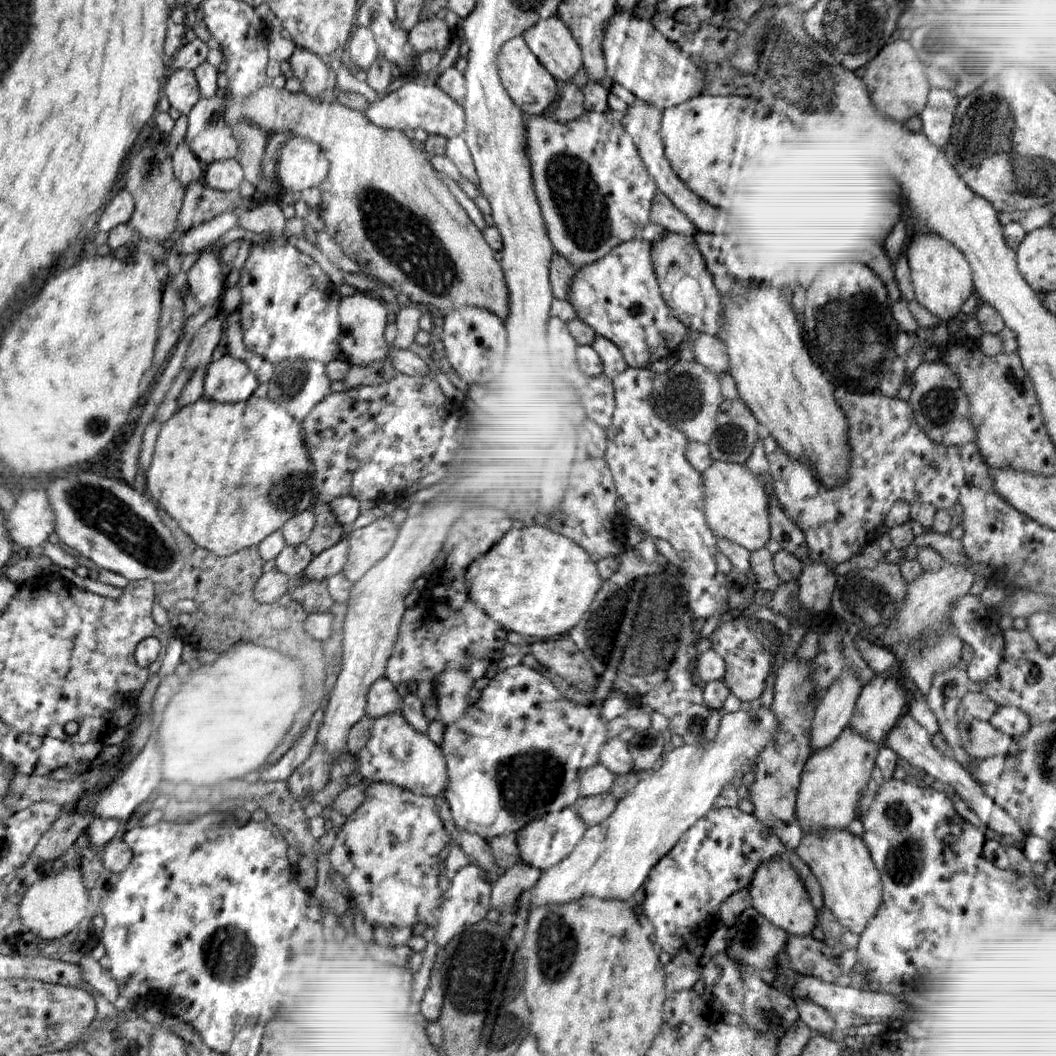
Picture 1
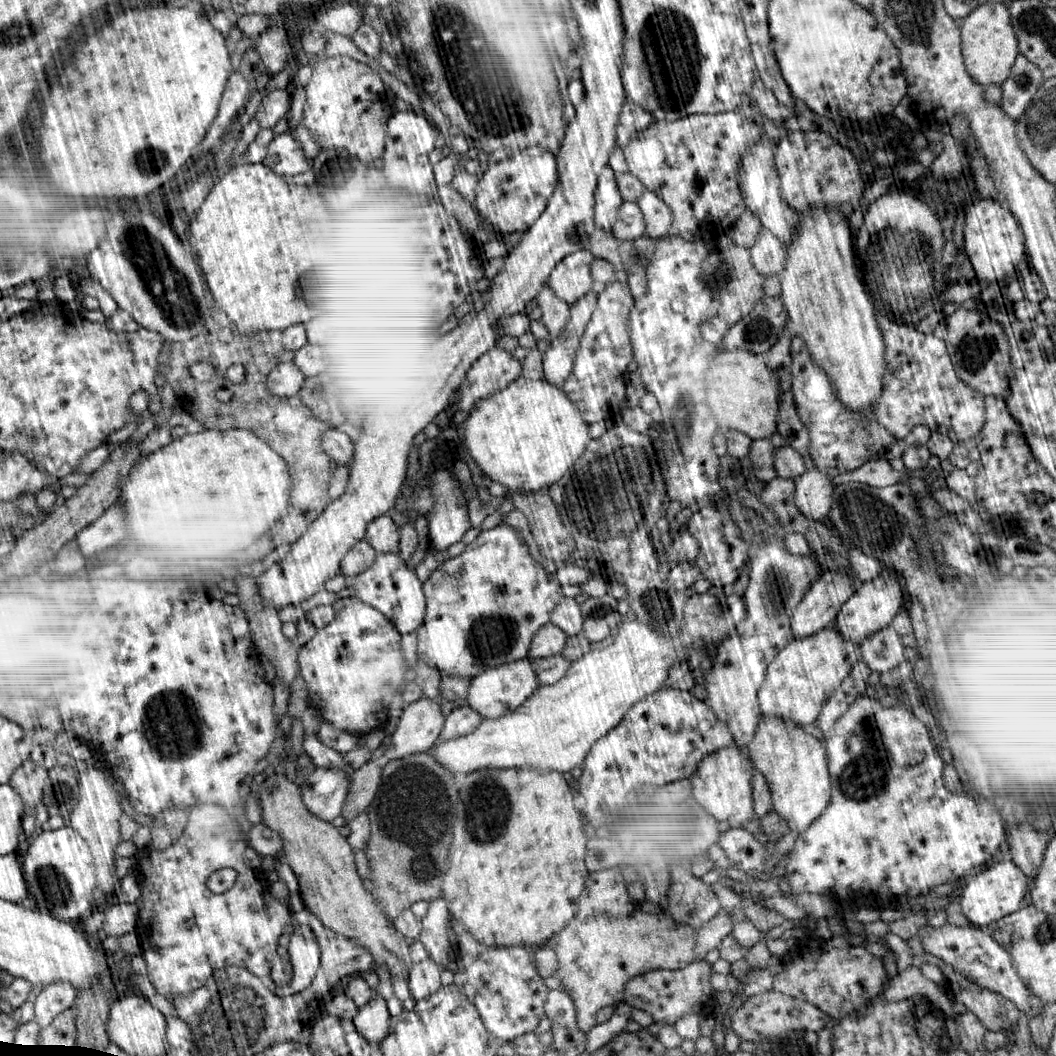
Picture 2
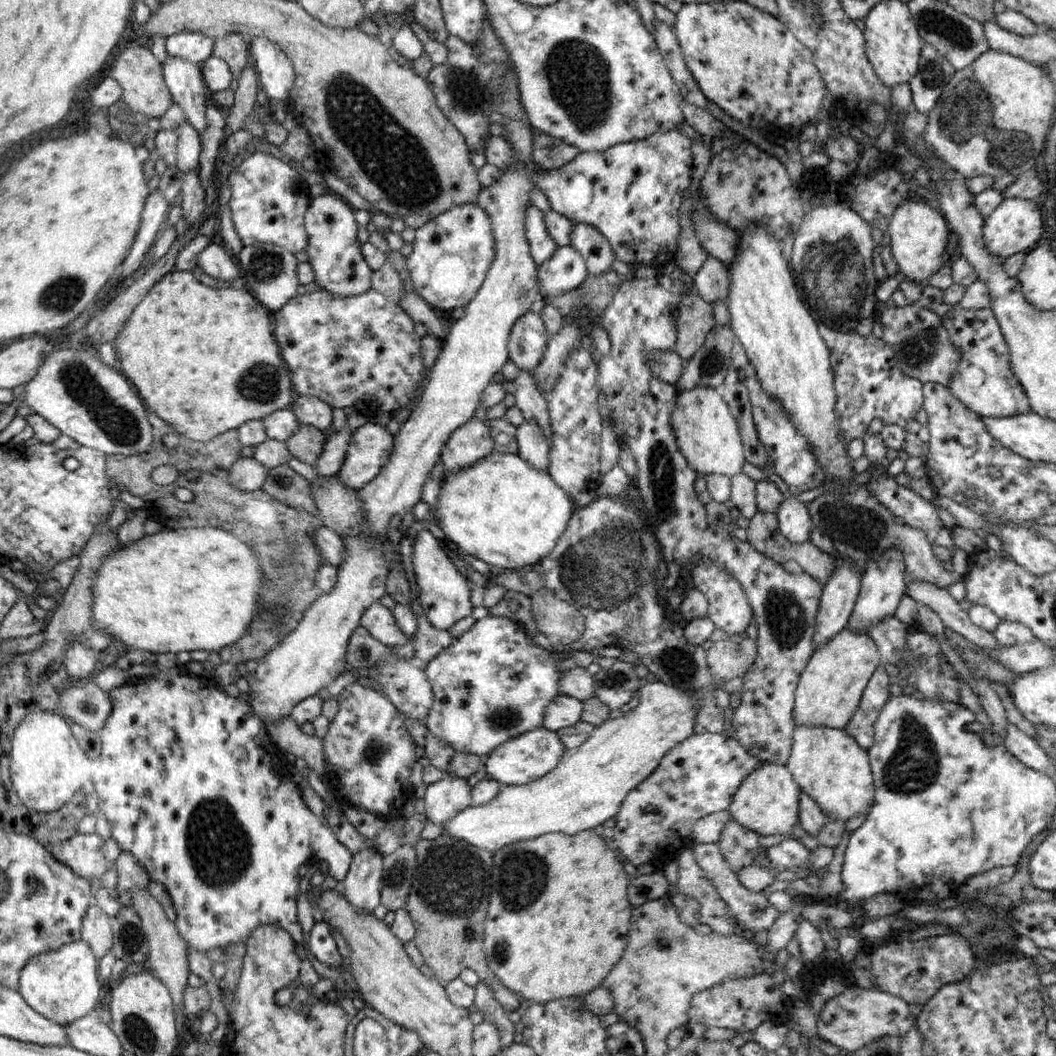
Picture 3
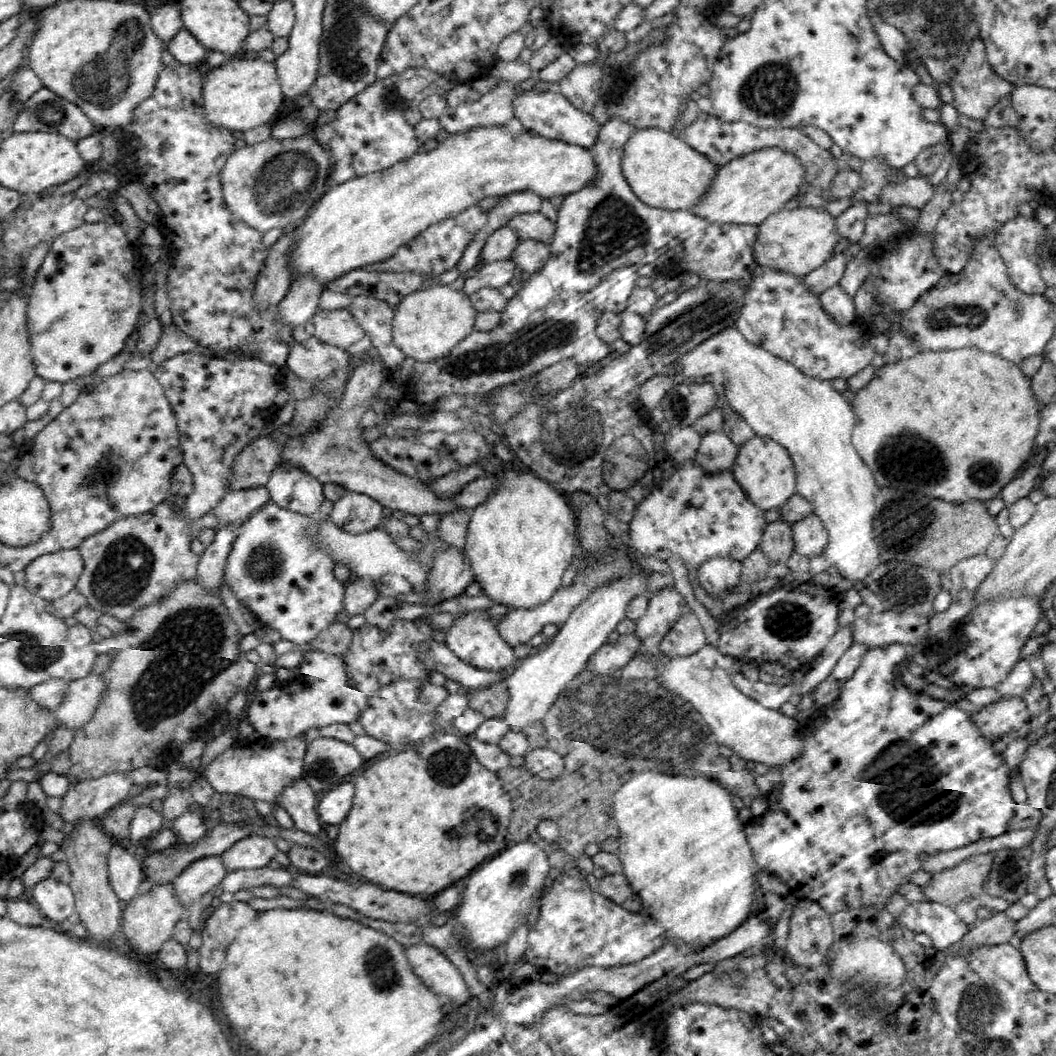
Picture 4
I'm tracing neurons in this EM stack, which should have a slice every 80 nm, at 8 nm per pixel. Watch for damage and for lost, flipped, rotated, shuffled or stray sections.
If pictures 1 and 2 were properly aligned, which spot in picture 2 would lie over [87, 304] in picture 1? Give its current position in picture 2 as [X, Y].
[164, 45]

